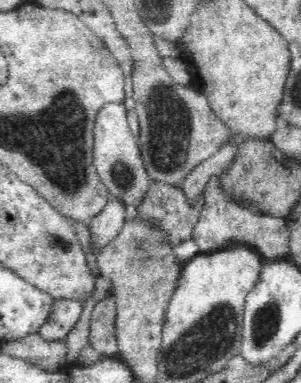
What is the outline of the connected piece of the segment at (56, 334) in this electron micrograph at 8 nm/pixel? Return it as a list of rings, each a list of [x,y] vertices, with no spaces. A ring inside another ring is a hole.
[[[56,300],[50,316],[40,327],[40,336],[47,341],[62,340],[80,320],[85,300]]]

